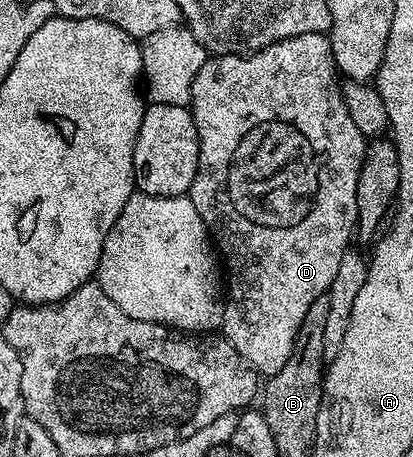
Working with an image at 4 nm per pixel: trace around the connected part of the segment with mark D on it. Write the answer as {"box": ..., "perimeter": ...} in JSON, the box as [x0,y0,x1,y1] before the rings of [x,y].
{"box":[188,33,368,377],"perimeter":[[[300,33],[300,37],[288,37],[255,51],[252,55],[215,55],[207,58],[200,73],[196,73],[196,81],[192,81],[189,108],[198,134],[198,168],[188,198],[196,205],[196,213],[200,213],[211,240],[224,260],[225,274],[226,271],[230,274],[228,294],[222,308],[221,334],[233,345],[236,353],[240,353],[243,361],[262,377],[269,377],[284,369],[284,361],[288,361],[292,353],[298,330],[304,321],[304,313],[308,313],[308,308],[312,306],[312,301],[316,301],[316,297],[329,291],[332,277],[336,277],[336,269],[340,269],[340,257],[344,257],[356,235],[356,185],[360,181],[360,169],[366,156],[368,139],[360,133],[360,129],[356,129],[356,121],[352,121],[352,113],[348,113],[348,105],[342,96],[343,84],[338,83],[338,79],[340,80],[340,72],[334,64],[329,34]]]}

